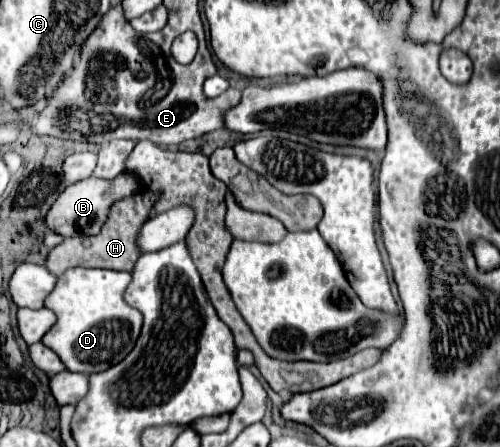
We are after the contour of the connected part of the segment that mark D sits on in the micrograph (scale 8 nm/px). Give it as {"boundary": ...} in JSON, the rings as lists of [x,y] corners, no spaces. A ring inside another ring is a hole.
{"boundary":[[[68,269],[56,279],[52,293],[44,299],[44,307],[52,309],[56,323],[46,333],[42,343],[50,347],[68,371],[100,373],[122,361],[134,347],[142,317],[136,309],[126,305],[122,293],[130,281],[128,271],[112,269]]]}

